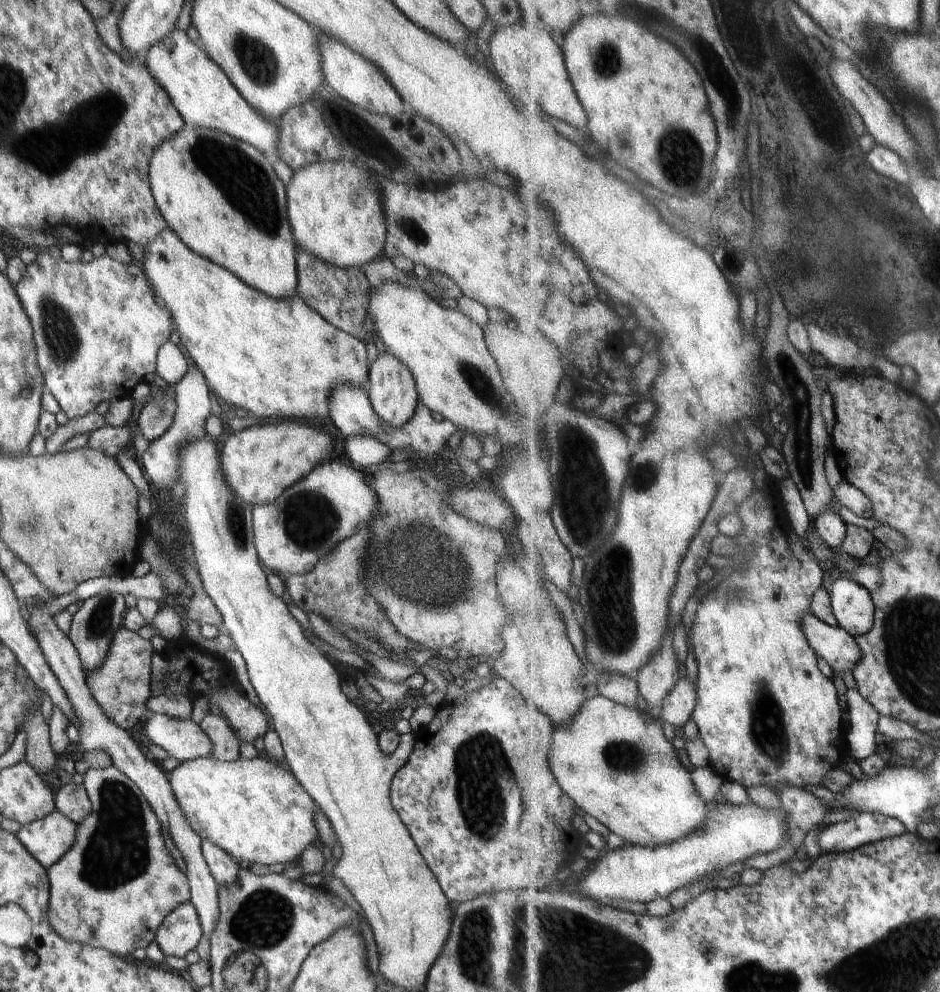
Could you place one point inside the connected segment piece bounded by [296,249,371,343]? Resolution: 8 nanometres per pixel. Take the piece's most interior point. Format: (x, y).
(340, 296)

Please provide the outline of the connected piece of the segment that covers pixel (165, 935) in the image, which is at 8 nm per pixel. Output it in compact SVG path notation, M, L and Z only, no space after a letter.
M188 901L164 918L156 931L155 941L161 954L184 958L196 948L202 934L199 916Z

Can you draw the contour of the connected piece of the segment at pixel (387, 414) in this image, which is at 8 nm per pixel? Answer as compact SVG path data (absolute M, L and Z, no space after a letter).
M385 351L378 354L376 360L369 364L366 393L371 405L381 421L393 427L401 427L414 413L419 402L417 386L408 365L399 361L392 353Z

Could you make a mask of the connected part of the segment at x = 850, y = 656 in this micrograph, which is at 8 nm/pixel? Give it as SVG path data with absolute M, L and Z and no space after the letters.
M810 613L803 620L803 628L815 651L826 660L834 672L854 672L863 657L862 647L855 636L842 626L835 627L821 621L814 613Z

